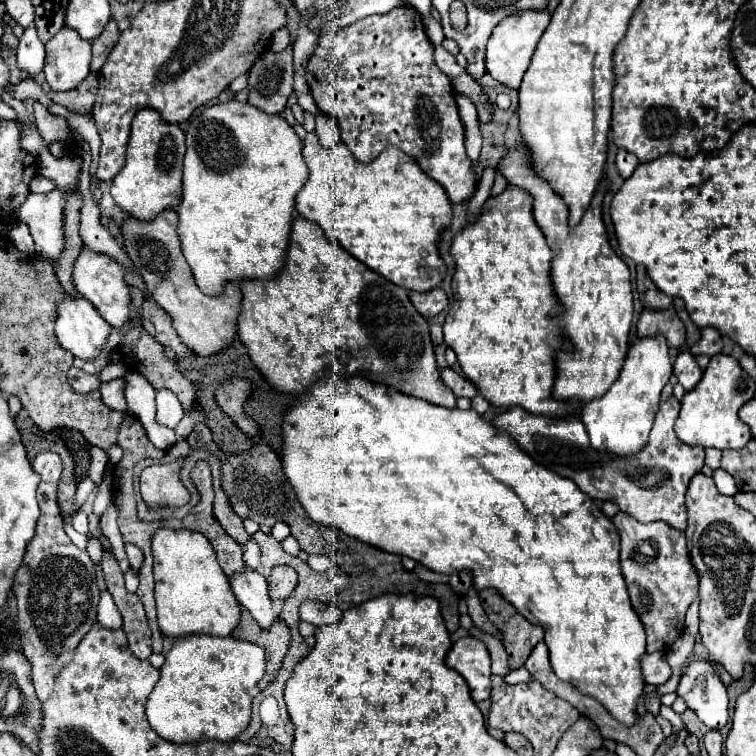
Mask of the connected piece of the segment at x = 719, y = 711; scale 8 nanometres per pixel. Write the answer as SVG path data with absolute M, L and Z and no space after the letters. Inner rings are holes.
M709 654L705 658L691 658L675 692L705 726L721 730L727 724L729 698L715 664L717 662Z

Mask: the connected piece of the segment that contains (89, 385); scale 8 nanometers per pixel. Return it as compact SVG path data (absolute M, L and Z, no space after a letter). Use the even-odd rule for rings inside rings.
M71 368L69 384L71 384L71 388L75 388L77 394L89 394L89 392L101 388L101 378L91 376L91 374L81 374L81 370Z

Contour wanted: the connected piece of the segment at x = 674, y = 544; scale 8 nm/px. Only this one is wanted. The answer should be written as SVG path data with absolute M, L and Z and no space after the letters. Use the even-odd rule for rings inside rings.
M617 512L613 518L613 524L617 526L621 534L621 570L629 588L631 606L639 614L645 634L647 634L647 652L667 652L669 646L679 638L685 626L685 612L699 590L699 576L691 564L685 532L669 528L665 522L649 522L643 524L639 520L633 520L625 512Z

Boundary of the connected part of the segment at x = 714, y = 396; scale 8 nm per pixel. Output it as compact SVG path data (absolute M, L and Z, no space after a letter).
M717 354L711 358L697 388L685 392L675 420L675 434L681 442L701 448L743 448L751 440L751 430L737 418L739 408L755 396L753 378L731 356Z

